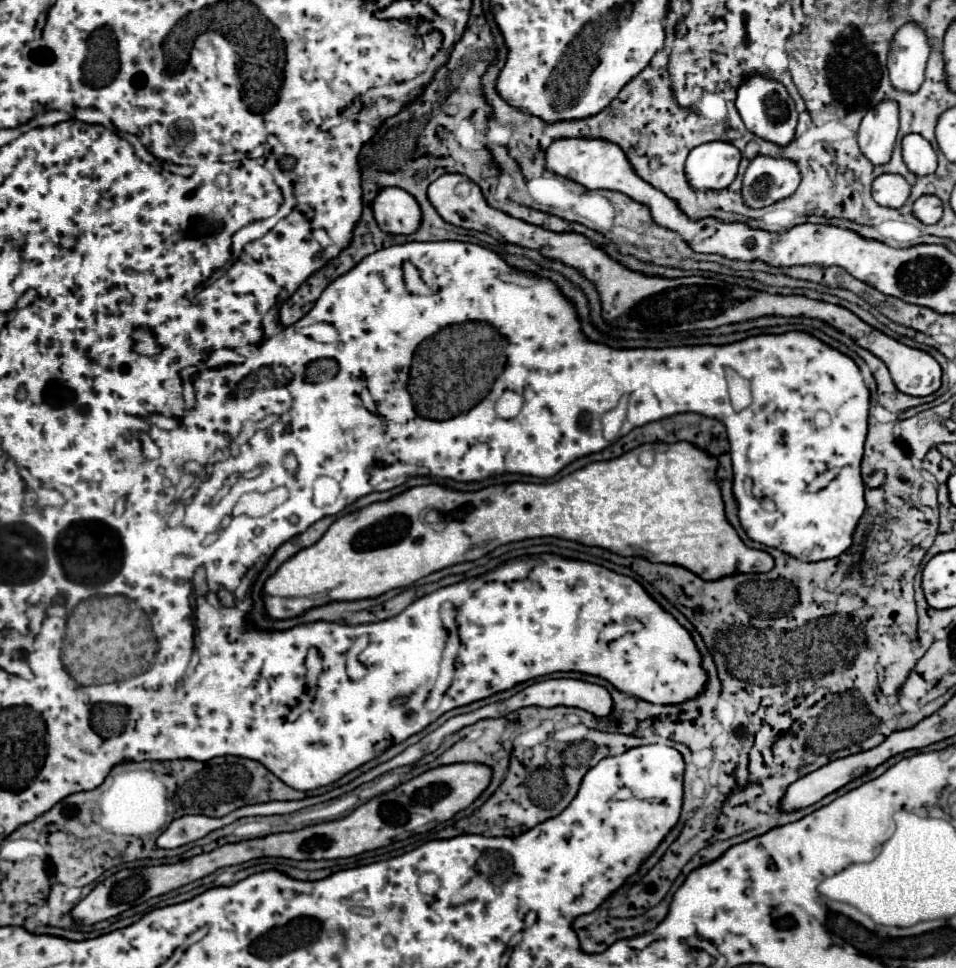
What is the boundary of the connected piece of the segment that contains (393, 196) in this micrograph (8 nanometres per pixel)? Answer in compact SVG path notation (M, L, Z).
M381 188L373 198L373 216L377 226L389 234L411 234L419 228L421 212L415 198L401 188Z

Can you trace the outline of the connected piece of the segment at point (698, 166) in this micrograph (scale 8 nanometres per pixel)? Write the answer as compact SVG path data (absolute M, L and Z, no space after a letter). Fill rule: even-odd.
M711 142L693 148L685 162L685 176L693 190L723 190L735 176L739 166L739 150L727 142Z

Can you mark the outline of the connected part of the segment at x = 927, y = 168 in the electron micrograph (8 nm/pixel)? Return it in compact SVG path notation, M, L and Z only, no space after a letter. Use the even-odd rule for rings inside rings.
M923 136L903 138L903 162L915 176L929 176L937 170L937 154Z

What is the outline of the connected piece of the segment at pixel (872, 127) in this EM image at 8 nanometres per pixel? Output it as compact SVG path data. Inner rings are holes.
M883 100L879 106L869 110L857 132L859 148L867 160L875 166L883 166L891 160L893 146L899 132L899 110L895 102Z

